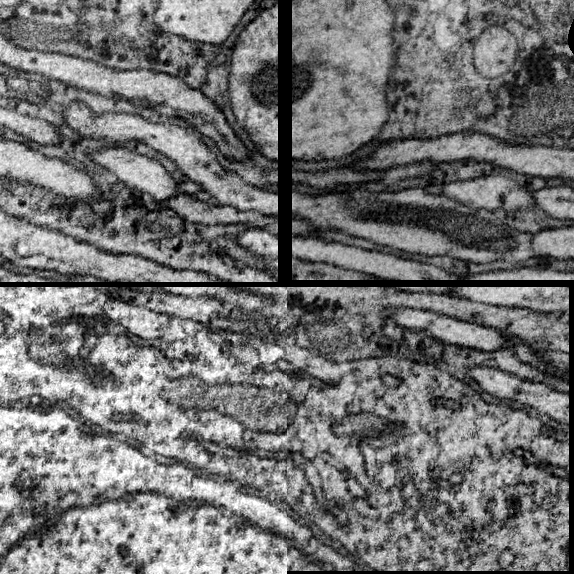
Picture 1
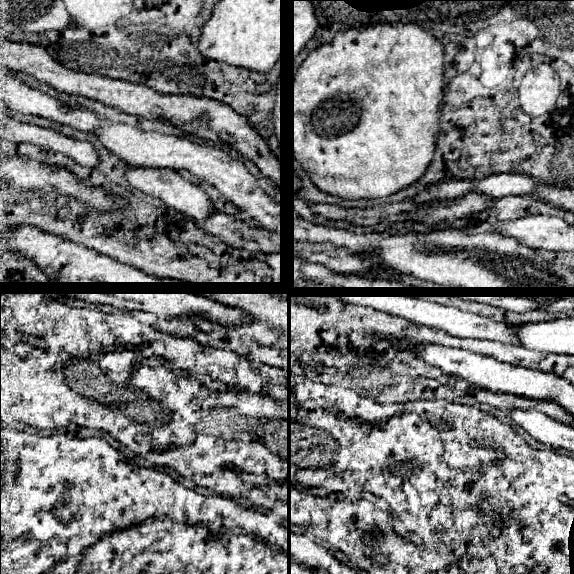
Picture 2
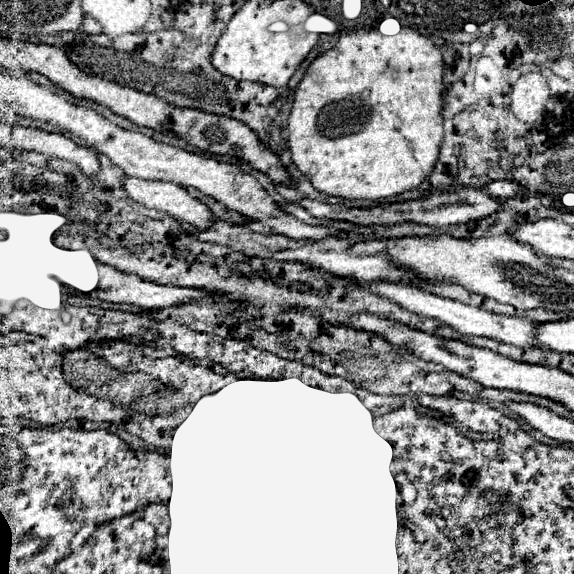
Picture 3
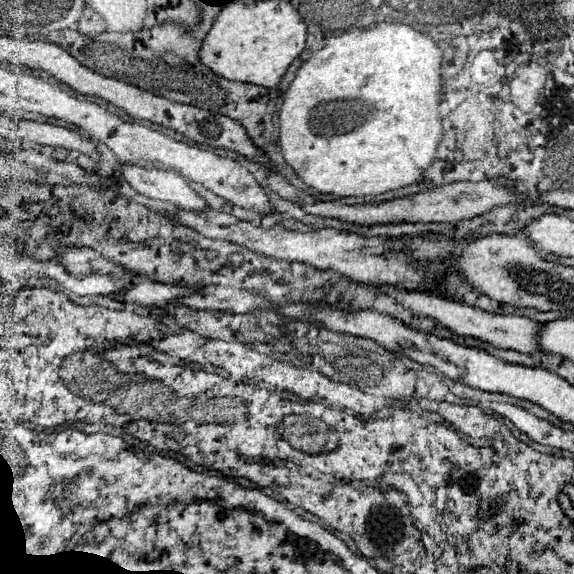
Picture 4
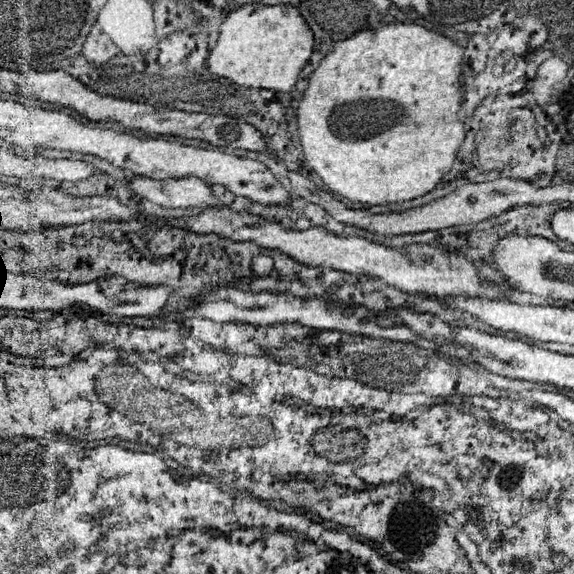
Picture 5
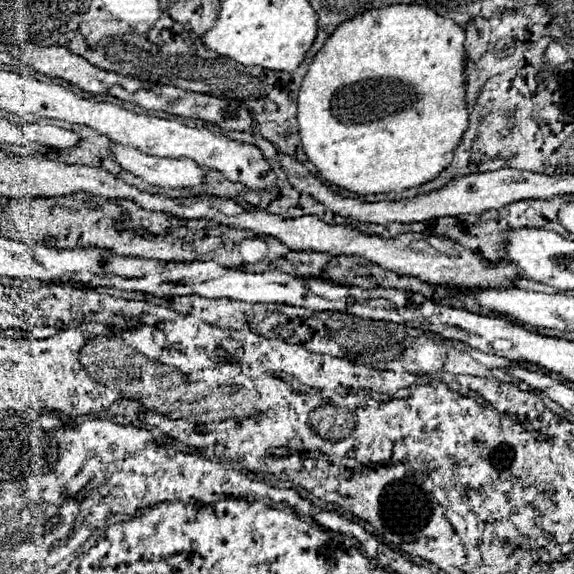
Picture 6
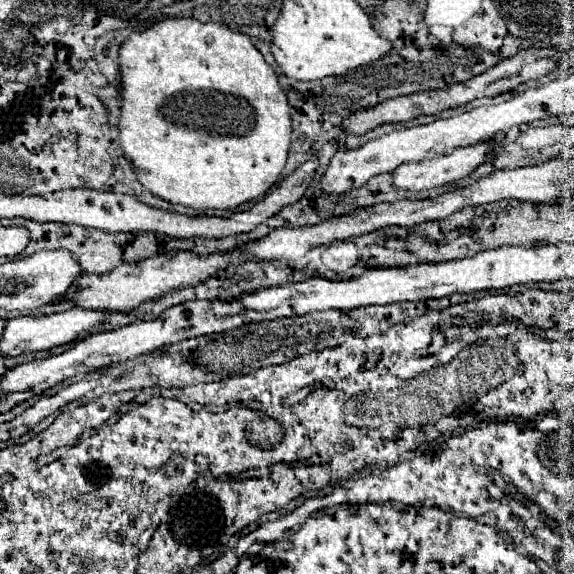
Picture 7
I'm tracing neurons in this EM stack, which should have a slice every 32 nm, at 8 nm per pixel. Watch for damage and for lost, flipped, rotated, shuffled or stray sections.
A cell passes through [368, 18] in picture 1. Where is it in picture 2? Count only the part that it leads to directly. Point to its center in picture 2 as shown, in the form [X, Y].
[394, 72]

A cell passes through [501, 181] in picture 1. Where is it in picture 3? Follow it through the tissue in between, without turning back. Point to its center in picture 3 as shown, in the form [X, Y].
[552, 238]

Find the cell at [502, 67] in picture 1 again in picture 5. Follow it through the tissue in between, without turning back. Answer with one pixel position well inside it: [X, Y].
[553, 72]

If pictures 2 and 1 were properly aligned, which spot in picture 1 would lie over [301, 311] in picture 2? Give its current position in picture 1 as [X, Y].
[250, 269]

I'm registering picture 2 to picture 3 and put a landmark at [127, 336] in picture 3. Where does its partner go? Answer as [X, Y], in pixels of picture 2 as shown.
[124, 342]

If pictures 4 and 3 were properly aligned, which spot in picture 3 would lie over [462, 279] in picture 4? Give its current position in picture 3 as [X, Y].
[469, 282]

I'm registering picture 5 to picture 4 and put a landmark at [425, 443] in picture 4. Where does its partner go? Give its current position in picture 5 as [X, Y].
[461, 440]

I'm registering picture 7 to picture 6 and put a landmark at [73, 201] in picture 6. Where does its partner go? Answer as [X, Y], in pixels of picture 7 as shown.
[518, 204]

